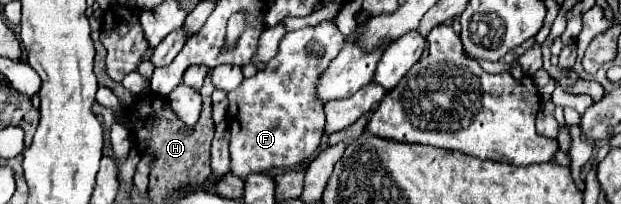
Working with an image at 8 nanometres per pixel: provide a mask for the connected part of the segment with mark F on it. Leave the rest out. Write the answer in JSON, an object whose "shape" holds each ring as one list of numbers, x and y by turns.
{"shape":[[324,20,316,26,304,26,300,30,288,32,280,46,278,54,266,64,264,70,258,70,256,76,246,78,236,90,228,92,228,112,226,124,230,132,230,172,246,180,254,172,266,172,272,168,290,168,298,166,304,160,312,158,324,136,324,102,316,94,316,86,324,70,342,50,344,36,332,20]]}

